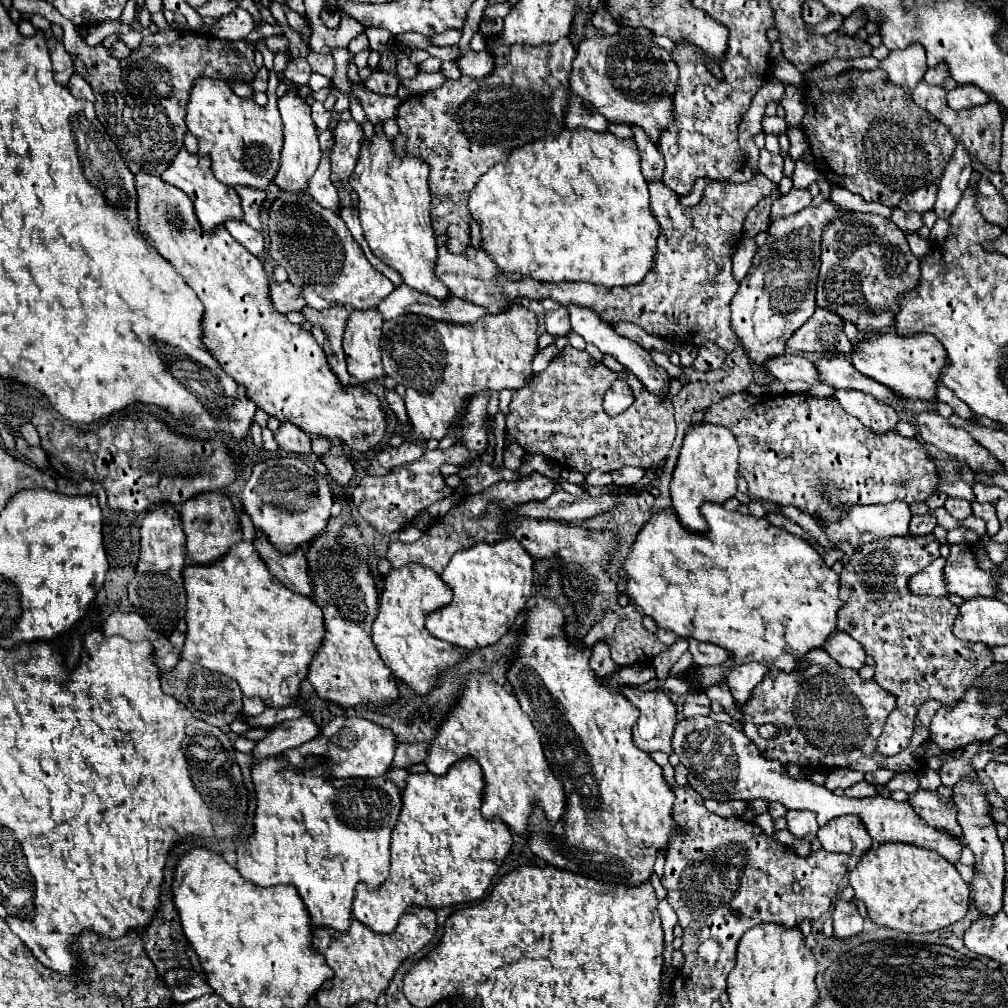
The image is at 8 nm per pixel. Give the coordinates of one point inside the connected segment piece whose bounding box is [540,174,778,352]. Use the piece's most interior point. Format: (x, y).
(687, 294)

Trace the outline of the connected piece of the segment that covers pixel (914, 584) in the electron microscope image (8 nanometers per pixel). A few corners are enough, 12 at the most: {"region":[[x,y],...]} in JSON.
{"region":[[944,558],[912,576],[910,590],[926,596],[948,596]]}

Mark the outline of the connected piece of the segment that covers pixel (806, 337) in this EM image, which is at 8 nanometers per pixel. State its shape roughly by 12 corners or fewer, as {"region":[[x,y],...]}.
{"region":[[816,308],[792,334],[794,352],[850,354],[844,322]]}

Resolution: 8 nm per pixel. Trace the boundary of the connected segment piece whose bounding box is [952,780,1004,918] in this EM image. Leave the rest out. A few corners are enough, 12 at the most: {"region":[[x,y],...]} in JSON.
{"region":[[954,786],[964,844],[974,852],[972,904],[1002,910],[1004,852],[984,788]]}

